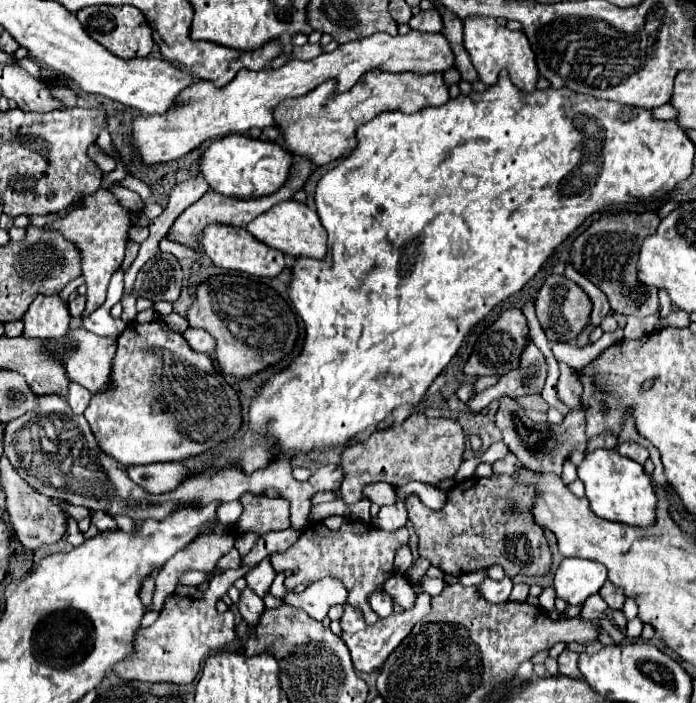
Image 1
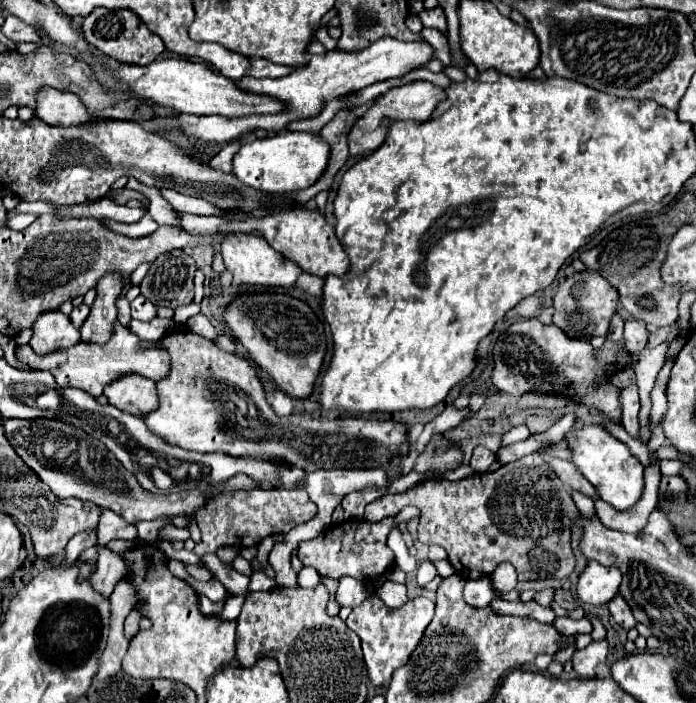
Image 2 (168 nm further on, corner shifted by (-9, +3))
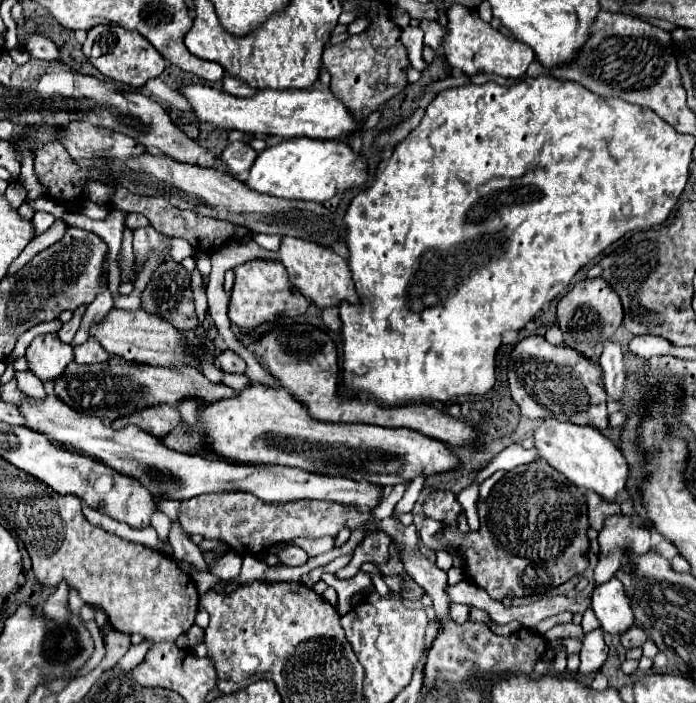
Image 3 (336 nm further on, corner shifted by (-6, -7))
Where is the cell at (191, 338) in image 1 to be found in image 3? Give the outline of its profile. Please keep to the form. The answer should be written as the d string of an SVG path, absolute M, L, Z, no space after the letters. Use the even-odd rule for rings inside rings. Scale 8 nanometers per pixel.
M231 349L221 351L221 355L217 355L217 361L219 361L221 369L227 373L243 373L245 371L245 361Z

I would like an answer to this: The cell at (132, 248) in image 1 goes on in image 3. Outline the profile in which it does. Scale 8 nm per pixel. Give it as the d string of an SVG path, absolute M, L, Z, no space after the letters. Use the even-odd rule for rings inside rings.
M111 357L107 363L99 365L77 365L69 363L63 377L55 379L55 393L61 397L71 409L83 415L97 415L101 419L109 417L111 421L123 415L129 415L141 407L169 403L177 405L181 395L201 395L201 399L221 399L229 395L237 395L231 387L223 383L211 383L199 369L191 365L181 367L157 367L147 363L125 361L121 357Z

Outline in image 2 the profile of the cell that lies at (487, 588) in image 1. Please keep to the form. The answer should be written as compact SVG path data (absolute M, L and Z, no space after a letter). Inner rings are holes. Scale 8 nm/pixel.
M482 577L482 579L476 579L476 581L466 581L466 587L464 587L464 601L476 609L480 607L486 607L492 599L494 599L494 591L490 587L490 579L488 577Z

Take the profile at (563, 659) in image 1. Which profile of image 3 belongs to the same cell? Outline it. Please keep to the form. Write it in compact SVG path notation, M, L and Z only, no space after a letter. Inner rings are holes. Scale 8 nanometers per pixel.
M595 629L595 631L585 635L579 657L581 657L581 665L579 665L581 675L595 673L603 667L603 663L607 659L607 645L603 641L603 631L601 629Z

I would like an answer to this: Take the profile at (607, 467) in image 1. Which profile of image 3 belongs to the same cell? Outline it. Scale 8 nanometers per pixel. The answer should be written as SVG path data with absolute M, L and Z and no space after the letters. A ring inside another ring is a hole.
M545 419L541 427L535 429L535 447L539 449L539 457L545 459L551 467L561 471L571 483L595 491L603 501L615 503L617 493L625 487L629 477L629 465L623 453L615 447L611 439L607 439L601 431L589 425L573 425L559 423L557 419ZM625 469L625 473L621 471Z

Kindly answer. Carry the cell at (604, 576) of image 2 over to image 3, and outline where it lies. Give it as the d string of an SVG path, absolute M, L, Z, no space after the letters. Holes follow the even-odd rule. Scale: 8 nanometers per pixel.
M611 579L593 589L591 609L595 611L603 631L611 635L621 635L633 625L633 611L625 599L623 583L619 579Z

